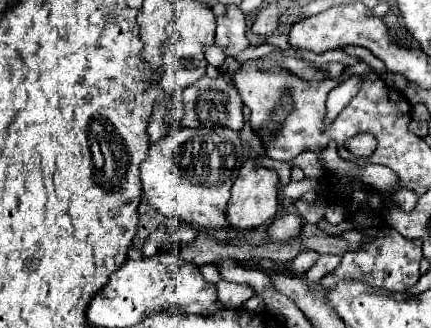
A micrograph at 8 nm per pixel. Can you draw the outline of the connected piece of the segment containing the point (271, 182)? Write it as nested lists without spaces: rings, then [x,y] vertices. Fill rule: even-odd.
[[[247,160],[243,166],[243,180],[235,180],[231,188],[231,198],[227,204],[227,222],[233,230],[253,230],[257,226],[263,226],[271,218],[275,218],[279,200],[277,200],[277,184],[279,176],[275,170],[265,170],[253,160]]]

